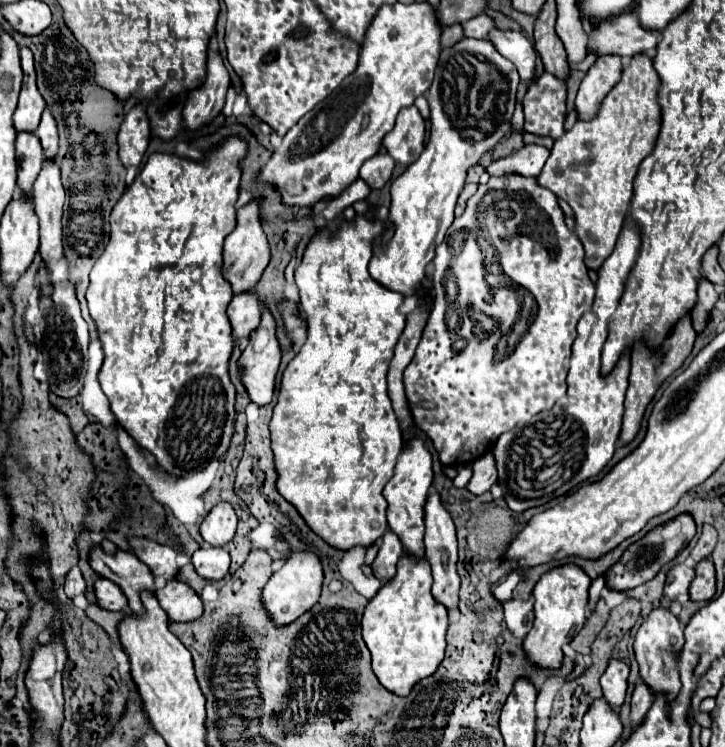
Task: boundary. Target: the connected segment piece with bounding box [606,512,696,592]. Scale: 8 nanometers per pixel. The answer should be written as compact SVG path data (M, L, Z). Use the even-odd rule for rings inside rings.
M684 512L684 514L676 516L670 522L656 526L646 536L642 536L638 542L632 542L624 550L620 562L616 562L616 566L610 566L610 570L606 574L606 588L608 590L616 590L616 592L624 592L624 590L632 590L632 588L636 588L636 586L652 580L658 574L658 570L664 564L668 564L670 560L674 560L676 554L690 542L690 538L694 536L692 528L696 528L694 518L692 518L692 514Z

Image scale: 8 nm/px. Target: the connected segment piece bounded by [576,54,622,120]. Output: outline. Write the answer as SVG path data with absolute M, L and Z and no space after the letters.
M606 54L596 58L596 62L586 72L576 96L578 118L590 120L592 114L596 114L600 100L620 80L620 72L622 72L622 62L620 58L616 58L616 54Z

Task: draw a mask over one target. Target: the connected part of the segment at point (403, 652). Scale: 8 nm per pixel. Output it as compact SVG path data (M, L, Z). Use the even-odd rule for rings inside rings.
M404 552L394 578L376 592L362 616L362 636L372 654L374 674L384 688L400 696L406 696L418 680L434 674L444 658L448 610L436 604L430 588L428 560Z

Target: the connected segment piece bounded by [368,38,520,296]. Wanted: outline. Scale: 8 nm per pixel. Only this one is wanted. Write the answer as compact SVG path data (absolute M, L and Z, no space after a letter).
M462 38L456 42L450 52L442 52L436 76L432 86L428 88L428 104L430 104L430 138L420 154L420 158L410 164L398 178L392 180L390 196L390 220L394 224L394 234L386 244L380 244L370 262L370 276L380 282L382 286L396 290L404 296L412 296L420 282L424 280L424 268L434 258L434 248L444 240L448 226L454 220L454 208L464 188L468 168L476 166L478 160L494 148L504 136L510 134L510 122L516 104L516 88L518 88L518 72L516 66L506 60L490 40L476 40L476 38Z

